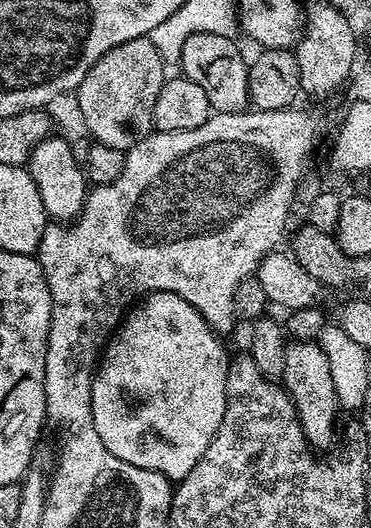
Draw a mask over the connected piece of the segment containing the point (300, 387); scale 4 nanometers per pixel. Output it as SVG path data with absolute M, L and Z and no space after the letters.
M292 341L287 344L282 386L292 399L309 447L319 449L330 446L332 430L336 427L338 404L334 393L334 377L330 377L330 361L326 361L326 353L322 353L319 342Z

